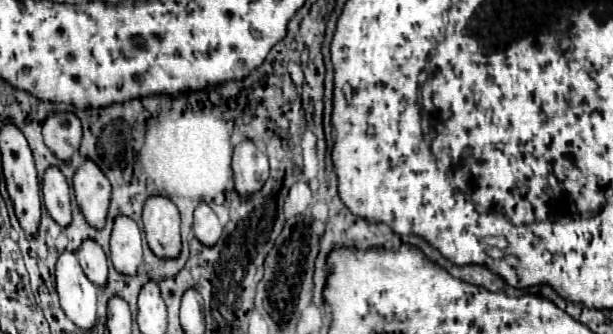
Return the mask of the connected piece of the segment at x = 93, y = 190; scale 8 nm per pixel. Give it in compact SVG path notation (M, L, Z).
M83 158L81 166L77 168L73 176L73 188L77 204L85 212L89 224L97 224L97 228L101 228L109 208L111 184L91 158Z

